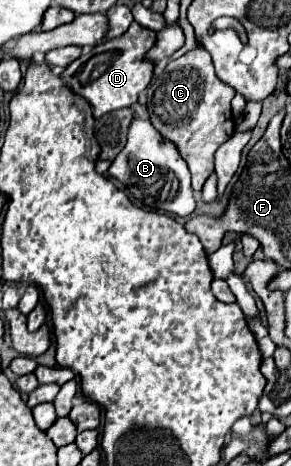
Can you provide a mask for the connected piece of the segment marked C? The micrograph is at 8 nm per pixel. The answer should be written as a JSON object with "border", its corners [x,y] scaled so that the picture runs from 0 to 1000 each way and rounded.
{"border":[[[698,101],[643,109],[629,122],[581,131],[567,152],[505,187],[512,255],[567,298],[588,298],[615,315],[622,337],[649,354],[670,414],[691,410],[704,384],[732,371],[739,324],[808,285],[794,247],[801,208],[808,191],[739,161],[725,118]]]}

